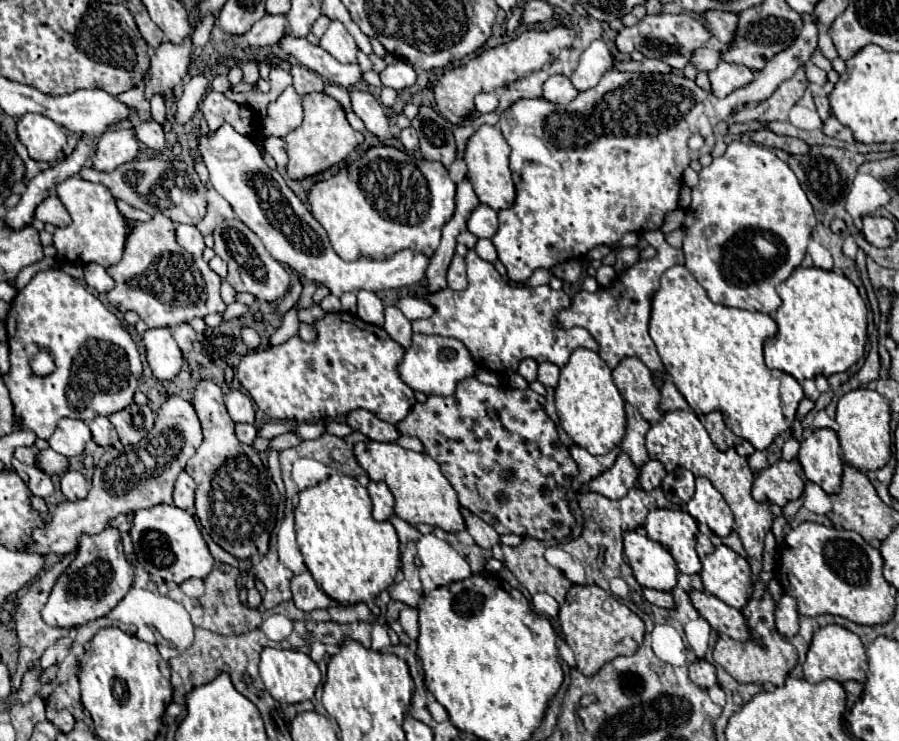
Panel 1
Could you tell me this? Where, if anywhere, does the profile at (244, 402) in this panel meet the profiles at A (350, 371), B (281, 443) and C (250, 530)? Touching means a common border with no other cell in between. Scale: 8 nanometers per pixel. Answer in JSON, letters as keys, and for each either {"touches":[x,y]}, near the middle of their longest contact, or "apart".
{"A":{"touches":[249,396]},"B":"apart","C":{"touches":[227,411]}}

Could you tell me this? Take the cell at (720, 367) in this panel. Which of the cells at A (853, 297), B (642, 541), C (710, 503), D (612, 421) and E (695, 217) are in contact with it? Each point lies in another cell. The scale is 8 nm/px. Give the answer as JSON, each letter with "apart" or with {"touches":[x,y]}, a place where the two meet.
{"A":{"touches":[764,358]},"B":"apart","C":"apart","D":"apart","E":{"touches":[719,303]}}

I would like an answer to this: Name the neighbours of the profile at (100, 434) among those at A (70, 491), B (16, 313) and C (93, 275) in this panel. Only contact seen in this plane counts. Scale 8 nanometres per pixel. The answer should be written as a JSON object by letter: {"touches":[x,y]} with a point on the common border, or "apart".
{"A":"apart","B":{"touches":[96,416]},"C":"apart"}

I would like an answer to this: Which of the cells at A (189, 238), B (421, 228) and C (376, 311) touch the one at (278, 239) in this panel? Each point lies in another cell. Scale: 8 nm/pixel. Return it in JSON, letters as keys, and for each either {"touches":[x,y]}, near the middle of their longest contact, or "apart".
{"A":"apart","B":{"touches":[361,255]},"C":{"touches":[365,290]}}

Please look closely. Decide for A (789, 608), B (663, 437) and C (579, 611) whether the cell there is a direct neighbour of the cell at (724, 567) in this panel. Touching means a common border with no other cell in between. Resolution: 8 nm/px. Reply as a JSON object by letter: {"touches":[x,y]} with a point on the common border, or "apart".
{"A":"apart","B":{"touches":[750,570]},"C":"apart"}

